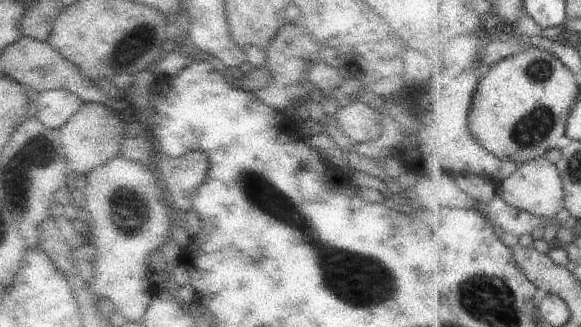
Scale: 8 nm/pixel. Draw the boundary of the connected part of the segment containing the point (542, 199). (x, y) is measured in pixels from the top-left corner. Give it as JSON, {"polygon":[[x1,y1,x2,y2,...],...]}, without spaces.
{"polygon":[[546,157,520,166,512,176,498,183,498,197,522,211,529,211,537,216,554,217,565,208,564,182,557,164]]}

